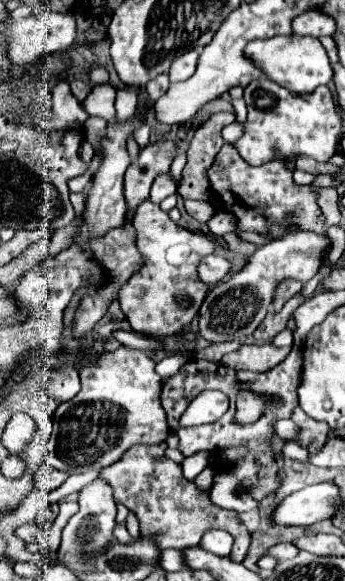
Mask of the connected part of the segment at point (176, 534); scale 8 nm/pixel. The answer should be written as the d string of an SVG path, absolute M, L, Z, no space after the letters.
M167 443L159 445L137 445L131 447L117 463L109 465L99 473L113 489L115 503L125 505L139 519L143 539L153 539L161 549L181 549L197 545L205 529L223 529L233 535L233 561L243 561L249 547L249 531L243 525L237 511L217 507L209 499L211 489L199 489L195 483L181 475L181 465L173 463L167 455Z

